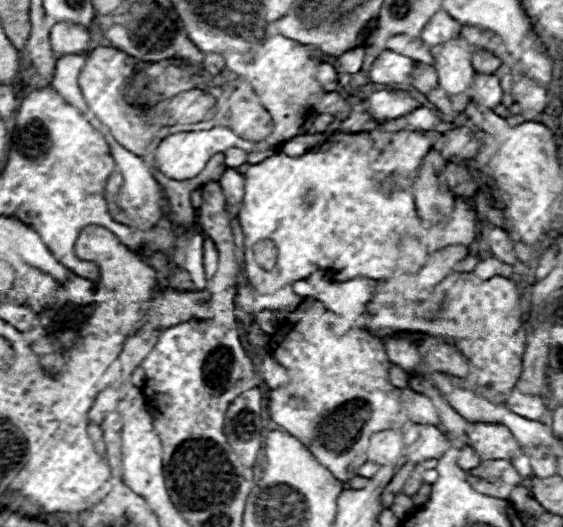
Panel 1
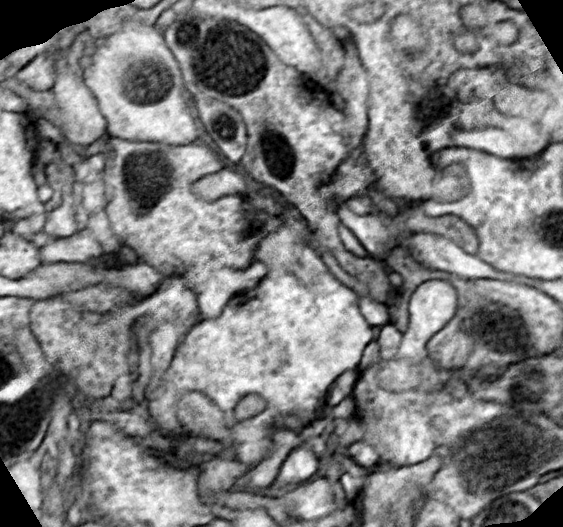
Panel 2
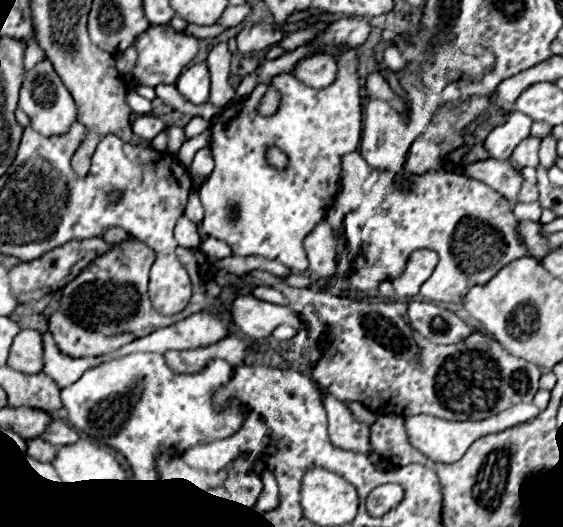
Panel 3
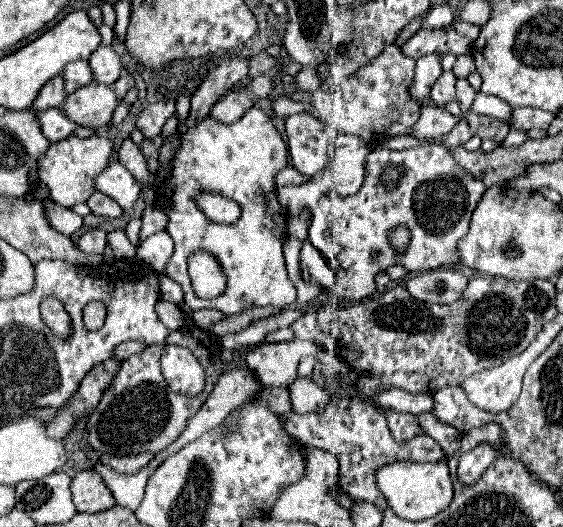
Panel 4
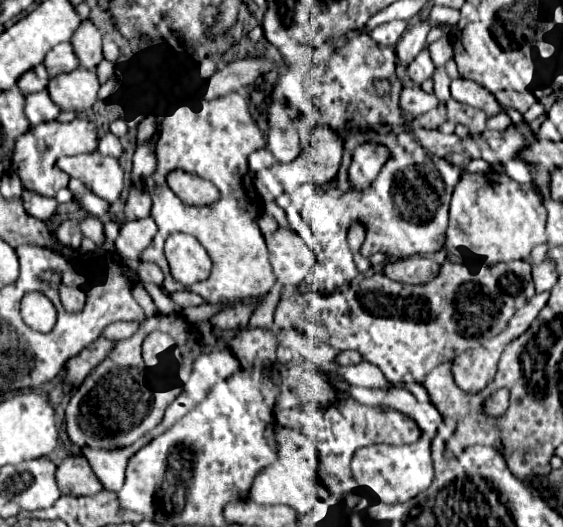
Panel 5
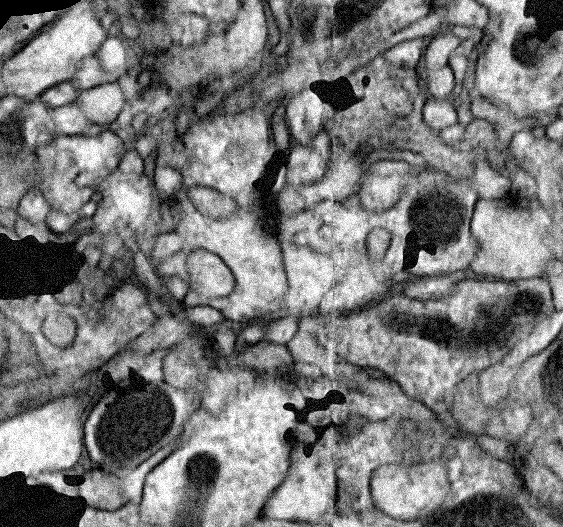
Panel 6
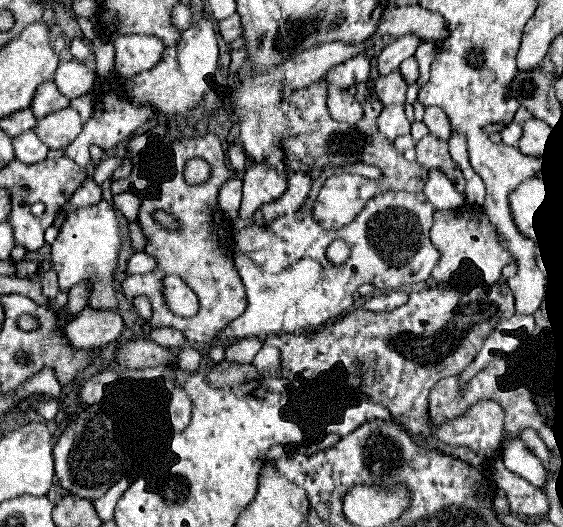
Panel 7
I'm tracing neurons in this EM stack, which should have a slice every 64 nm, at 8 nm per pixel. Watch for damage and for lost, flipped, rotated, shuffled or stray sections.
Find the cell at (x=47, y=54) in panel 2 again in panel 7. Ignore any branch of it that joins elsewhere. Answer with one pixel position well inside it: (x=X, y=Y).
(x=537, y=140)

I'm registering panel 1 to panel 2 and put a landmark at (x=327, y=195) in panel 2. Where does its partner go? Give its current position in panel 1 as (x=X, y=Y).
(x=202, y=307)

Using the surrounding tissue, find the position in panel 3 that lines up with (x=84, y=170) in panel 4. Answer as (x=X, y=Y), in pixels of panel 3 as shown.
(x=170, y=61)

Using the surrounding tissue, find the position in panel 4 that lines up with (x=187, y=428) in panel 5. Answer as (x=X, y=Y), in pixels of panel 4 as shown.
(x=206, y=443)

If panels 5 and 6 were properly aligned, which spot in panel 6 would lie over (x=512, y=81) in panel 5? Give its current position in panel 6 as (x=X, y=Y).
(x=534, y=99)

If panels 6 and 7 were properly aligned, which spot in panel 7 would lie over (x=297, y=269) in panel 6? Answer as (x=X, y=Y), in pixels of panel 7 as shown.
(x=259, y=286)

